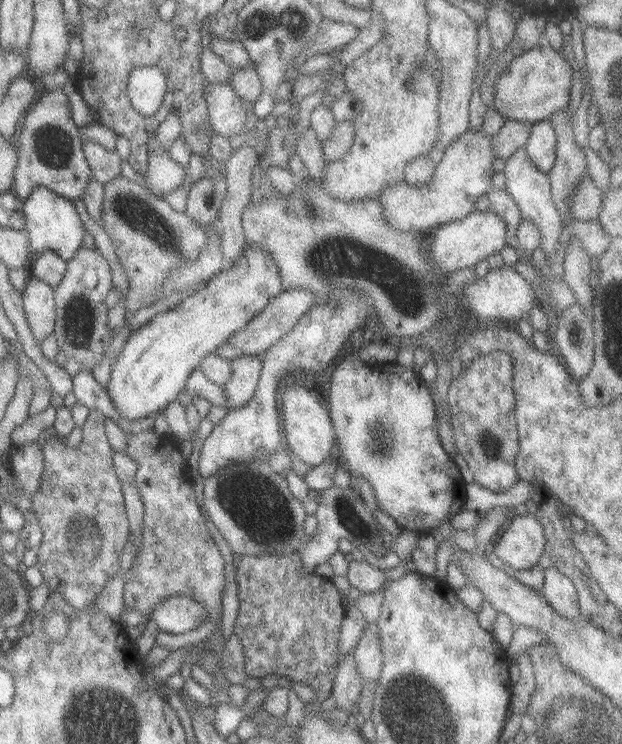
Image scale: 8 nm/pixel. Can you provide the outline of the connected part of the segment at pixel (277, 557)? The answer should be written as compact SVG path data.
M297 551L239 556L232 553L239 576L239 603L232 632L241 643L246 677L283 676L313 689L314 705L330 696L338 658L338 632L344 615L330 579L304 574Z

